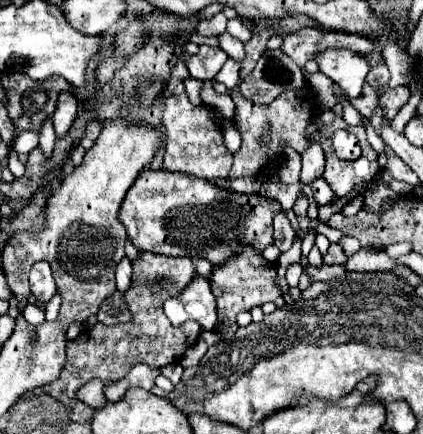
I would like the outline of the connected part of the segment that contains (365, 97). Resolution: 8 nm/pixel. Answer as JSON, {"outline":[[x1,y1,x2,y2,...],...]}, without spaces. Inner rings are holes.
{"outline":[[364,83,362,93,360,93,356,99,348,99,348,101,350,101,358,111,360,111,360,115,370,117,370,115,372,115,372,111,374,111,374,107,376,107,376,103,378,103,376,87,372,87,372,85]]}

